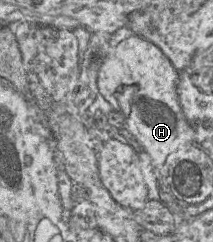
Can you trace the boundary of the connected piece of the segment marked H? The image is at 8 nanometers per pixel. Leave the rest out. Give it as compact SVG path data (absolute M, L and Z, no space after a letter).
M132 35L111 49L101 65L97 86L100 94L113 109L122 115L124 127L135 137L151 158L156 168L156 180L160 201L178 220L186 220L181 205L172 193L166 178L166 159L179 148L195 143L195 133L184 117L177 95L179 72L170 60L152 42Z

